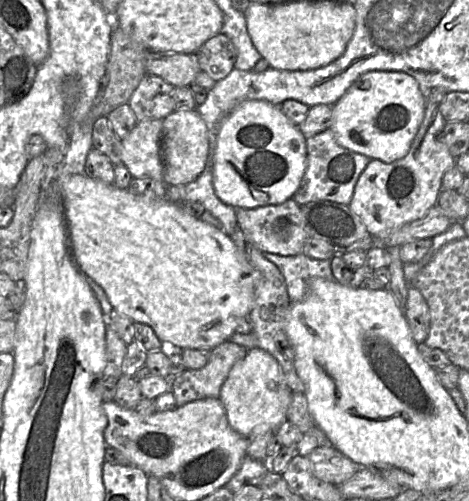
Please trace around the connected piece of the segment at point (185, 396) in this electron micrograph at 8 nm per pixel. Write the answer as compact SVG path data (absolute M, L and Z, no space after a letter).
M228 340L211 350L203 368L186 369L176 378L170 379L177 407L204 398L219 398L231 368L247 352L245 347Z

